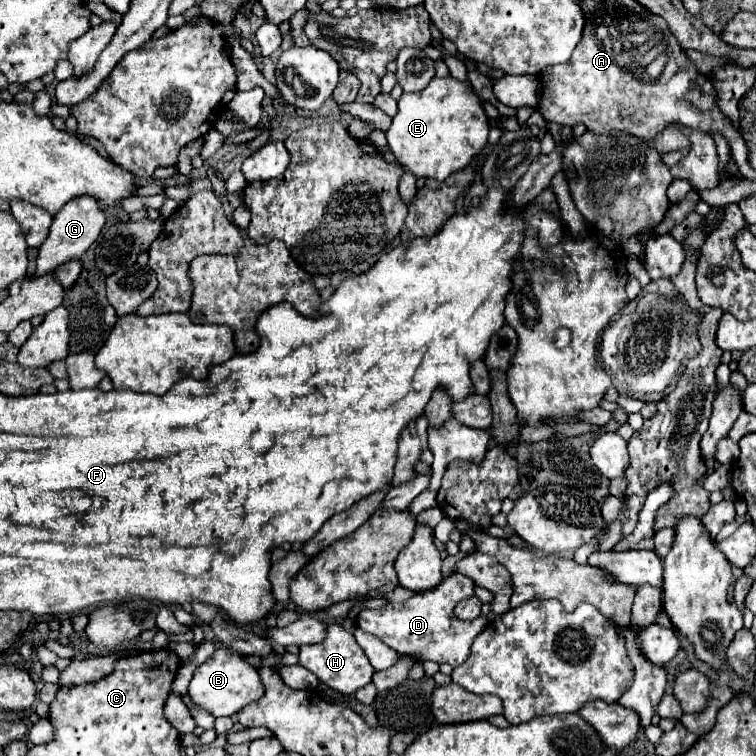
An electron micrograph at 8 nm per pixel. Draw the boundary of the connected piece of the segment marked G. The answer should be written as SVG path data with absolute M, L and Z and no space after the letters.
M74 198L74 202L66 204L52 220L50 226L50 234L44 240L44 244L40 246L38 252L38 260L36 260L36 272L34 276L44 276L44 274L52 274L58 266L62 266L64 262L70 262L74 258L80 258L90 246L92 242L98 238L102 226L106 222L104 212L100 210L98 202L94 202L94 198Z

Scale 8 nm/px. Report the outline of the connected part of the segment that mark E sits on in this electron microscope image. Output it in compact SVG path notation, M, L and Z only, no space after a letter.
M434 78L426 90L418 94L402 94L398 100L398 112L392 118L392 126L386 130L388 148L394 154L396 162L412 172L416 178L432 178L438 182L444 182L452 172L462 170L474 154L482 150L482 146L488 140L488 116L482 110L482 100L474 94L470 84L448 78Z

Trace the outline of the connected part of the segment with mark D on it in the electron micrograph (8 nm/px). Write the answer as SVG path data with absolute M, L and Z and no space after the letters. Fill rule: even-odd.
M452 574L450 578L442 580L436 588L412 596L400 608L396 608L392 604L386 604L380 610L364 608L358 614L356 622L364 632L378 636L384 644L388 644L402 656L418 656L420 660L446 662L456 668L470 654L470 646L472 646L474 638L484 630L484 626L488 622L484 618L468 622L468 620L460 620L454 616L454 604L458 600L470 598L472 594L474 594L474 582L462 574ZM446 632L452 632L452 642L442 640L442 636Z

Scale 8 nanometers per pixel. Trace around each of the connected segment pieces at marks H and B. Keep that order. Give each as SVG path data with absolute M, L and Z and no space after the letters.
M328 624L324 640L318 644L300 646L298 656L300 656L300 666L314 672L318 676L318 680L322 680L324 684L328 684L330 688L334 688L342 694L354 694L358 688L366 686L374 674L374 668L372 668L370 660L366 658L364 650L358 646L356 638L350 632L346 632L340 624Z
M220 648L204 664L194 670L194 678L188 686L188 696L196 708L210 712L212 716L234 716L240 708L256 702L264 694L258 670L242 660L242 654Z

